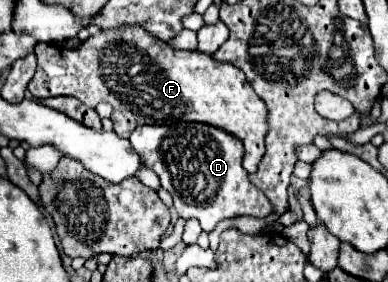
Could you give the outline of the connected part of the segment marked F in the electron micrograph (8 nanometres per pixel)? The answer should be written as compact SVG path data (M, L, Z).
M122 25L114 29L100 31L86 41L82 41L76 49L66 49L50 43L36 45L38 69L32 81L28 83L28 91L36 99L56 97L56 95L72 95L80 99L84 105L94 107L100 101L108 101L114 107L112 121L114 131L120 137L130 137L138 125L164 125L172 121L200 121L212 123L214 127L224 127L228 133L238 135L244 141L244 169L248 173L256 171L262 155L264 155L264 135L266 135L266 111L264 103L252 91L250 83L246 81L244 73L232 63L218 63L212 55L194 51L180 51L172 49L162 39L154 39L144 27L138 25Z

